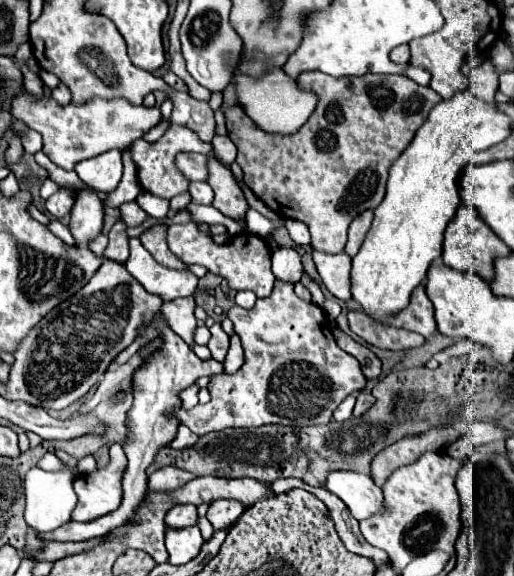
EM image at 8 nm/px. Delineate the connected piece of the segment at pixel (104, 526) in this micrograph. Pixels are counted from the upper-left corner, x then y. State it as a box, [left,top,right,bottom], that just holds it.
[38,315,222,542]

